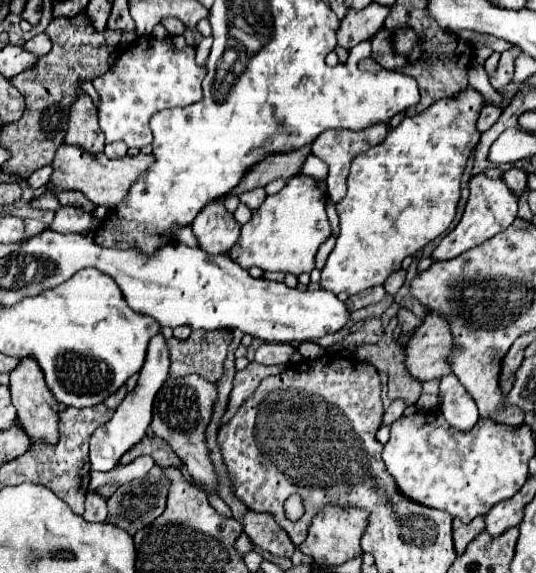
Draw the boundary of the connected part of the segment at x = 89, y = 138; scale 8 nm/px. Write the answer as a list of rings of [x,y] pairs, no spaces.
[[[81,91],[81,95],[77,95],[77,101],[73,103],[73,107],[69,111],[65,143],[77,145],[93,155],[103,151],[105,137],[97,125],[97,109],[85,91]]]

